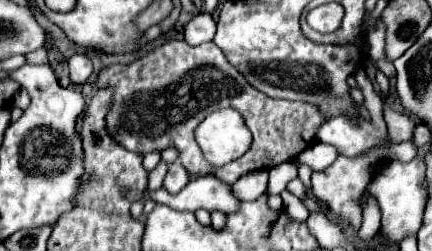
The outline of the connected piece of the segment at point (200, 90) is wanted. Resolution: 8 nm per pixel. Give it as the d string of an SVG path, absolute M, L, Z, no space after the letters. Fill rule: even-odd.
M168 41L160 47L156 47L152 53L148 53L128 65L110 65L110 67L102 69L98 73L96 85L98 87L110 85L114 89L112 107L110 107L106 121L108 121L108 133L112 133L112 137L120 145L124 145L130 151L142 153L142 155L150 153L152 149L162 151L166 147L176 147L180 151L180 163L186 167L186 171L200 173L200 175L214 175L228 183L236 183L242 175L246 175L250 171L272 169L280 163L294 161L294 157L298 157L306 147L316 143L318 127L326 121L326 115L320 111L320 107L316 107L312 103L270 99L268 95L252 89L252 85L246 83L246 79L232 65L228 65L222 51L214 43L202 43L198 47L192 47L186 41ZM224 107L232 107L244 117L246 127L252 133L252 147L240 159L214 169L210 165L206 165L206 161L202 159L200 147L194 141L194 129L196 129L196 123L200 123L208 113L212 113L214 109L224 109Z

